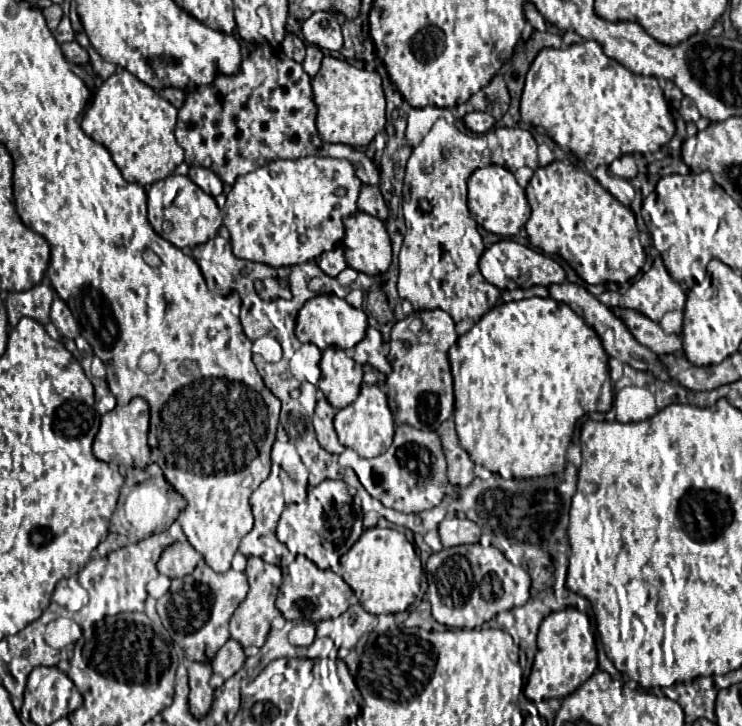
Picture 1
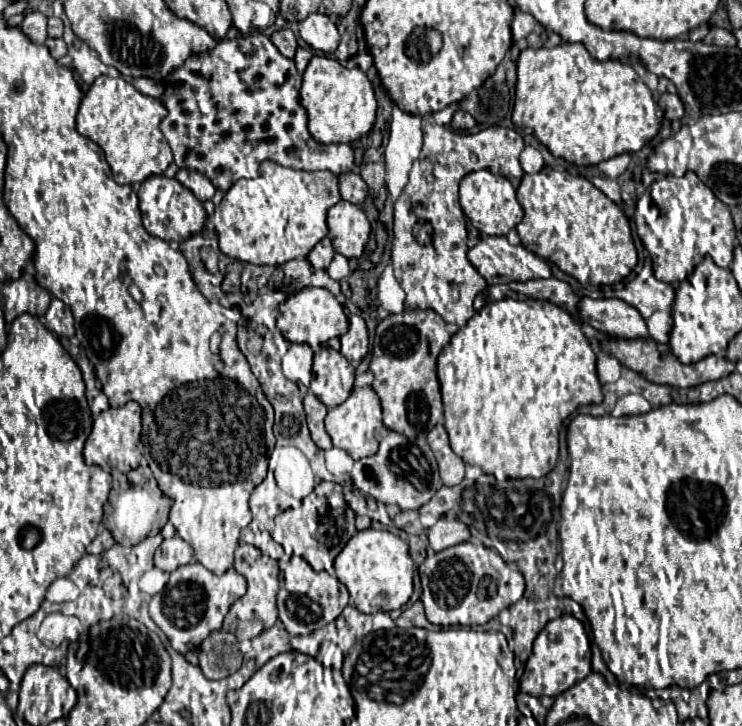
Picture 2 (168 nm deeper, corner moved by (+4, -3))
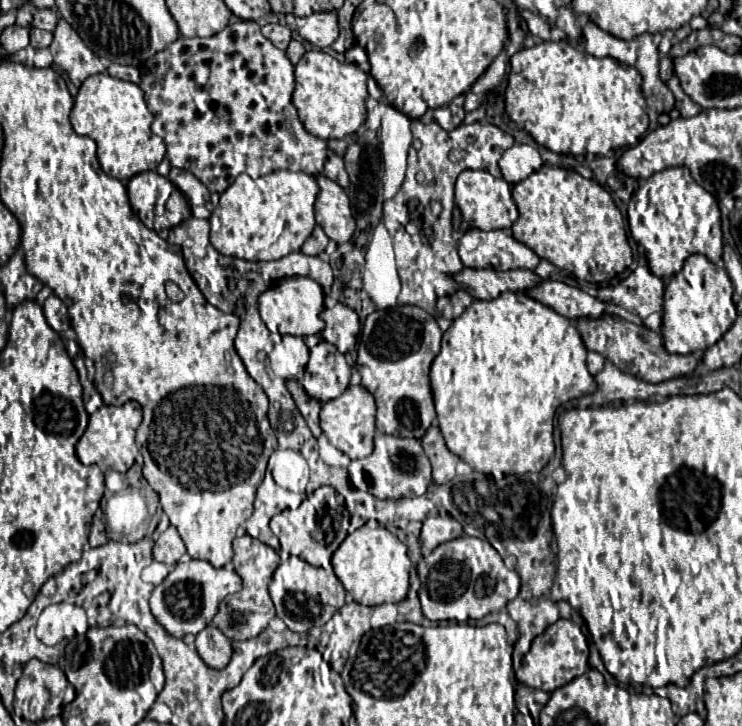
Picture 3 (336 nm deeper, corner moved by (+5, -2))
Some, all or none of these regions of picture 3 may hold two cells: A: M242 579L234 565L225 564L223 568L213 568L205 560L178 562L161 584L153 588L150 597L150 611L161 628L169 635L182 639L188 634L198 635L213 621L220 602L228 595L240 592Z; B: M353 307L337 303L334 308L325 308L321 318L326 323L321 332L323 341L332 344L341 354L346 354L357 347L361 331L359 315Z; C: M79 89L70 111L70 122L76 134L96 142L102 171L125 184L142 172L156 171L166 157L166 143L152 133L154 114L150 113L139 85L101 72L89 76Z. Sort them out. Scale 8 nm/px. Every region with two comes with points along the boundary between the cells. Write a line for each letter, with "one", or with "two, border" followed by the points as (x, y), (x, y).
A: one
B: one
C: one

